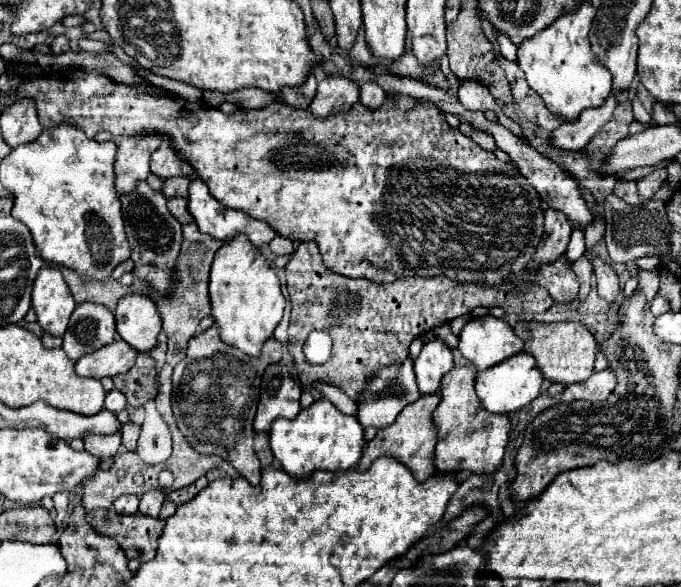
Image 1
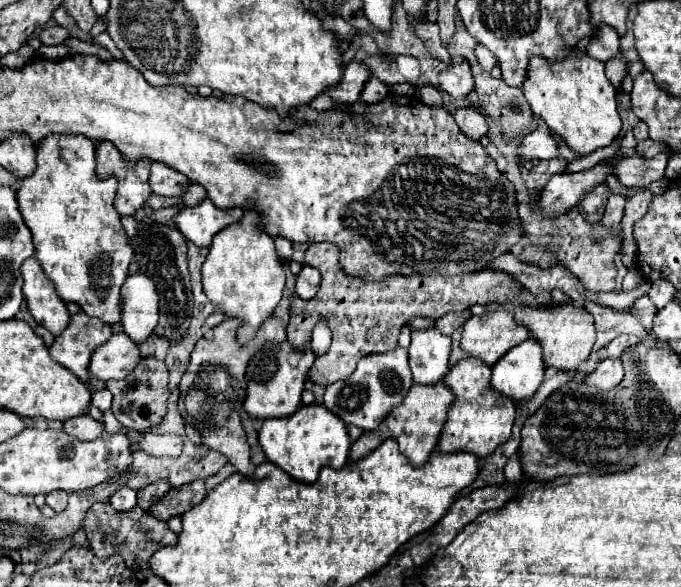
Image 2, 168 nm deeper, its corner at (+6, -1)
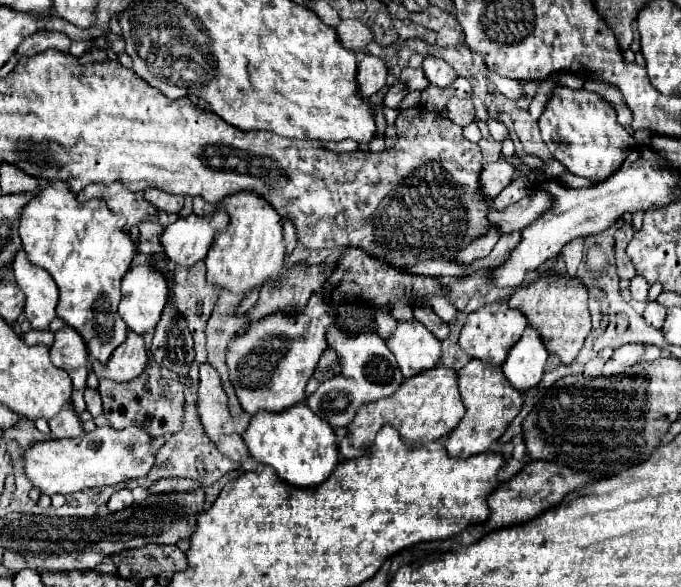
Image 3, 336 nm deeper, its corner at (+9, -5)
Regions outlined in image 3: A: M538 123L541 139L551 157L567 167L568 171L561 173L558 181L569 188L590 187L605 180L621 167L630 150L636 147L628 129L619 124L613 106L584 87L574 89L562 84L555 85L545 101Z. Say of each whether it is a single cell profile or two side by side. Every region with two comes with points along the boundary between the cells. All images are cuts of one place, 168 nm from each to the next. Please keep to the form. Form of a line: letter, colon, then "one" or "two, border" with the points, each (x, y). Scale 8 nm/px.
A: two, border (568, 171), (588, 178), (594, 183)

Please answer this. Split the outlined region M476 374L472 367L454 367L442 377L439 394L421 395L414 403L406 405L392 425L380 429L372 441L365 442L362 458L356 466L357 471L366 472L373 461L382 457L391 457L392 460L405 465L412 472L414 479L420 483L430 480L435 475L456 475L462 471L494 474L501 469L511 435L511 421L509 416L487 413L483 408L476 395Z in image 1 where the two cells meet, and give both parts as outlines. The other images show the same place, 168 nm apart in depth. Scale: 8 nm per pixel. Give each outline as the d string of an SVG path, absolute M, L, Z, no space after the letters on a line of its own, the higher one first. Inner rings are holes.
M454 367L442 377L439 390L441 401L432 414L432 426L437 433L433 464L439 476L456 475L462 471L494 474L502 467L511 435L511 421L509 416L487 413L483 408L476 395L476 374L472 367Z
M440 394L421 395L414 403L406 405L406 408L402 409L392 425L380 429L372 441L365 442L362 458L356 466L357 471L366 472L369 465L376 459L391 457L392 460L399 461L410 469L414 479L417 479L420 483L437 475L433 464L437 433L436 428L432 426L432 414L440 401Z

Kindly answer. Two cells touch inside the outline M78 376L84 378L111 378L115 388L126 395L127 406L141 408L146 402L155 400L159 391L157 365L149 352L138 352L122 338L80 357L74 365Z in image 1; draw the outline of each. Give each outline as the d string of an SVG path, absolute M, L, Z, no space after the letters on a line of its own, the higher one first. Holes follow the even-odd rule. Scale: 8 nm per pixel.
M118 337L109 345L80 357L75 362L75 372L84 378L99 380L112 378L130 370L134 366L138 353L131 345Z
M139 352L130 370L111 379L115 388L126 395L127 406L133 409L155 400L159 391L157 365L149 352Z

